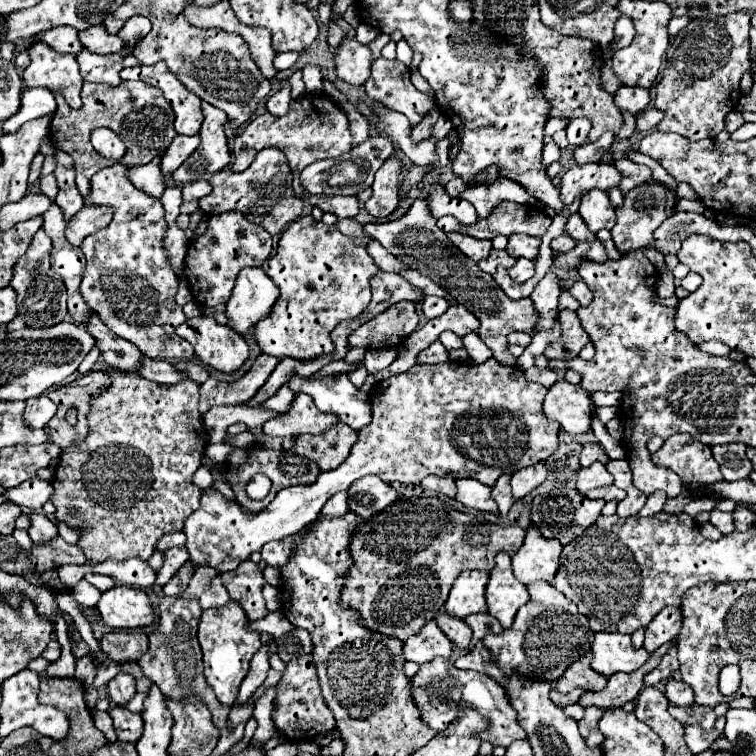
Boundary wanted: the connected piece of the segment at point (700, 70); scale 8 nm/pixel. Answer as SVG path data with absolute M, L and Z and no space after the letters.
M728 13L724 17L714 19L692 19L668 45L666 51L666 69L662 71L662 79L656 83L654 107L662 109L666 115L658 123L660 131L678 133L692 141L698 139L714 139L724 129L724 119L730 111L738 107L738 87L742 73L750 67L750 13Z

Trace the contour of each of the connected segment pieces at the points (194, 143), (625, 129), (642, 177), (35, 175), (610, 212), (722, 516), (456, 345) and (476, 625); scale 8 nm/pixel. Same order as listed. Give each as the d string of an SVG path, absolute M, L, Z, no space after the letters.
M176 135L162 157L162 171L166 175L176 171L192 155L192 151L198 149L198 145L200 145L200 135L192 135L192 137Z
M624 113L623 119L624 123L622 129L619 131L618 135L616 135L616 138L620 140L630 138L635 129L635 116Z
M620 159L614 163L618 167L618 171L622 173L622 183L620 183L620 191L622 195L626 195L628 191L632 191L638 185L644 185L648 181L652 181L650 177L650 169L646 165L636 165L628 159Z
M38 153L38 155L32 159L32 165L30 165L30 177L28 177L28 189L32 189L32 187L38 183L42 161L44 161L44 155L42 155L42 153Z
M592 189L582 197L578 213L582 215L592 233L600 229L612 229L616 221L616 209L612 207L608 195L604 195L604 191L600 189Z
M712 511L710 513L710 523L722 533L722 535L728 535L734 531L734 517L730 513L722 513L722 511Z
M444 331L440 335L440 343L446 347L446 351L452 351L452 349L460 349L462 347L462 339L456 333L452 333L452 331Z
M478 613L478 615L468 615L468 617L464 617L464 621L468 623L468 627L472 629L472 645L478 641L478 639L482 639L490 629L492 629L492 633L500 633L502 631L502 625L492 617L492 615L488 615L488 613Z

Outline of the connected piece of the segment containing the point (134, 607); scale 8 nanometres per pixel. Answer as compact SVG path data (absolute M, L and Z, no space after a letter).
M116 585L102 593L98 601L102 621L112 629L144 627L154 621L148 595L138 587Z

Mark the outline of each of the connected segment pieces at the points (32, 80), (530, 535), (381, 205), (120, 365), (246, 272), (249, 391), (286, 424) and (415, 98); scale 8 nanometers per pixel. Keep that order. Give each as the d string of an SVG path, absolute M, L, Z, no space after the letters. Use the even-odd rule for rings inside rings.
M42 41L34 43L30 49L30 65L24 69L24 87L44 87L52 93L62 93L72 109L80 109L80 65L72 55L60 55Z
M530 525L526 529L526 539L518 553L512 555L512 569L520 583L530 585L532 581L548 581L552 583L556 569L558 569L558 557L560 557L562 545L554 539L540 537L540 531Z
M396 155L388 157L384 165L376 171L376 179L372 183L372 199L366 205L366 211L378 219L388 217L398 207L398 191L400 179L404 171L404 161Z
M92 311L92 317L88 317L88 325L82 325L82 327L94 337L96 347L100 349L102 359L108 367L120 369L122 373L138 373L142 353L140 353L140 349L136 349L136 345L114 335L100 321L100 317L94 315L94 311Z
M244 267L236 277L232 297L226 303L228 325L244 335L270 313L276 299L278 285L266 275L264 267Z
M260 355L252 369L248 369L238 381L222 383L214 377L208 377L208 381L200 387L200 411L208 411L216 405L244 405L248 403L258 389L264 385L272 369L276 367L280 359L272 355Z
M306 393L296 395L288 413L278 415L264 423L264 433L270 437L294 437L296 433L320 435L332 425L336 425L338 417L332 413L320 413L316 405L312 405L312 397Z
M384 57L376 59L364 87L372 99L378 99L388 109L404 113L412 127L428 113L428 109L432 109L430 97L410 83L410 69L400 61L388 61Z

